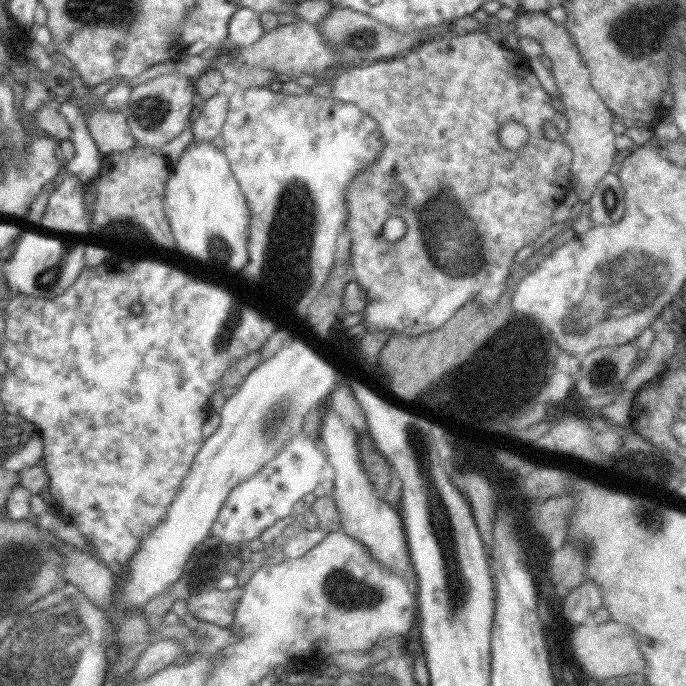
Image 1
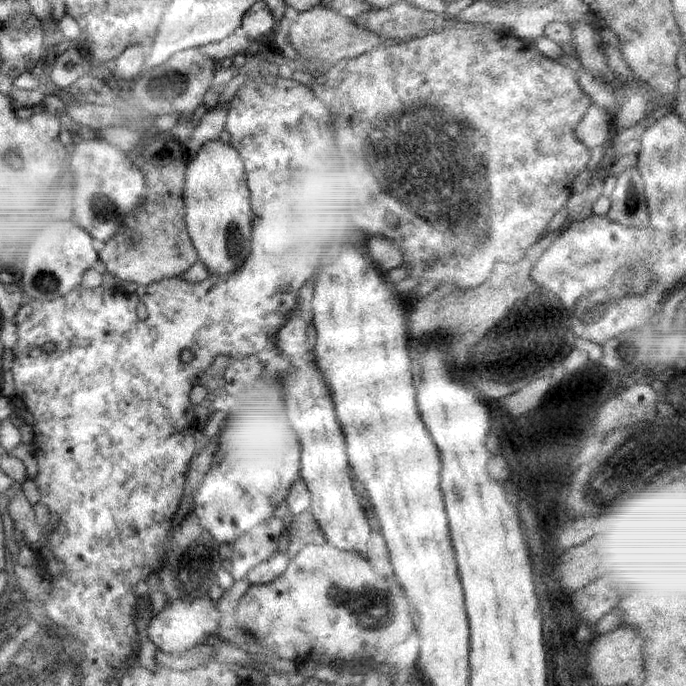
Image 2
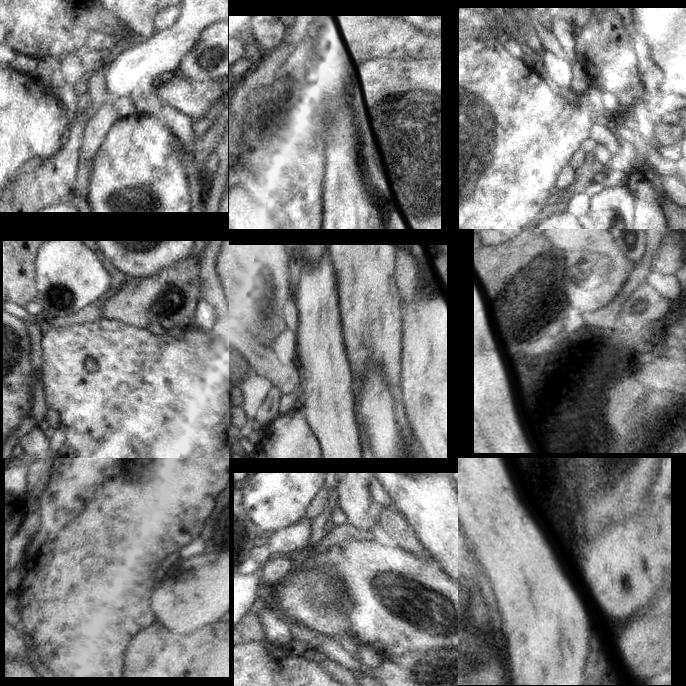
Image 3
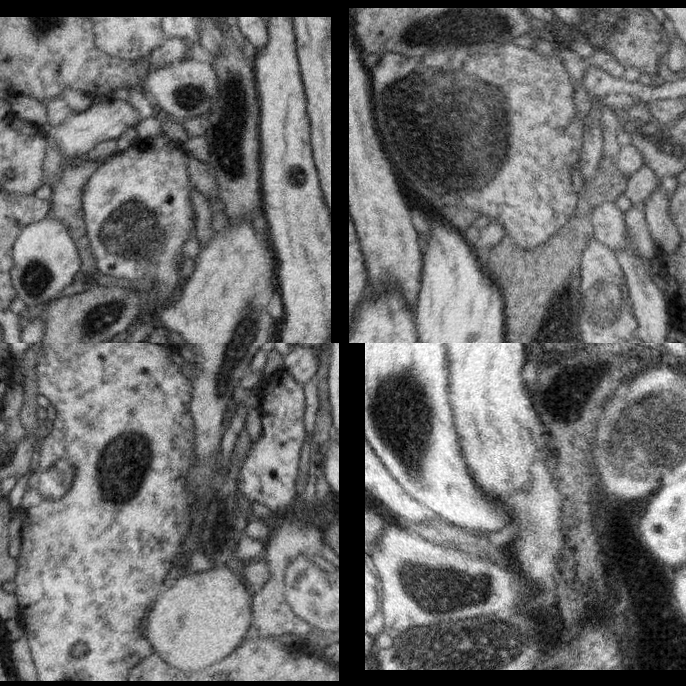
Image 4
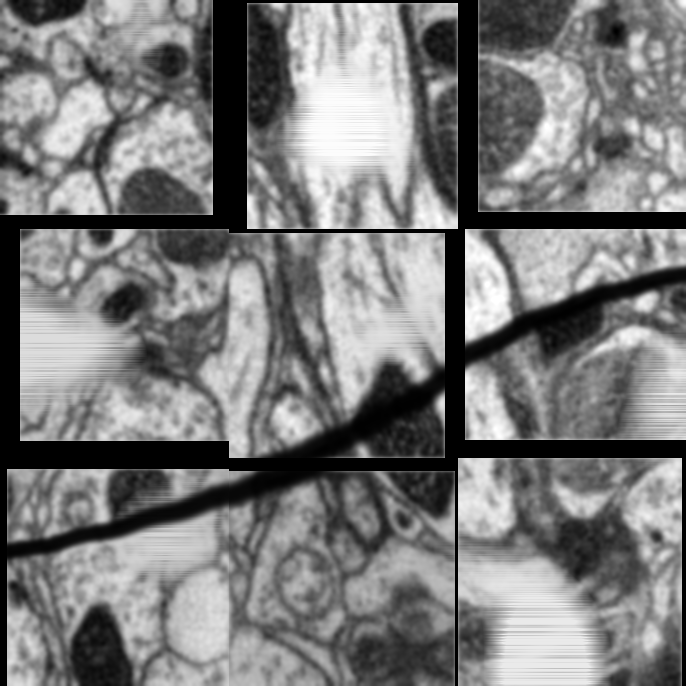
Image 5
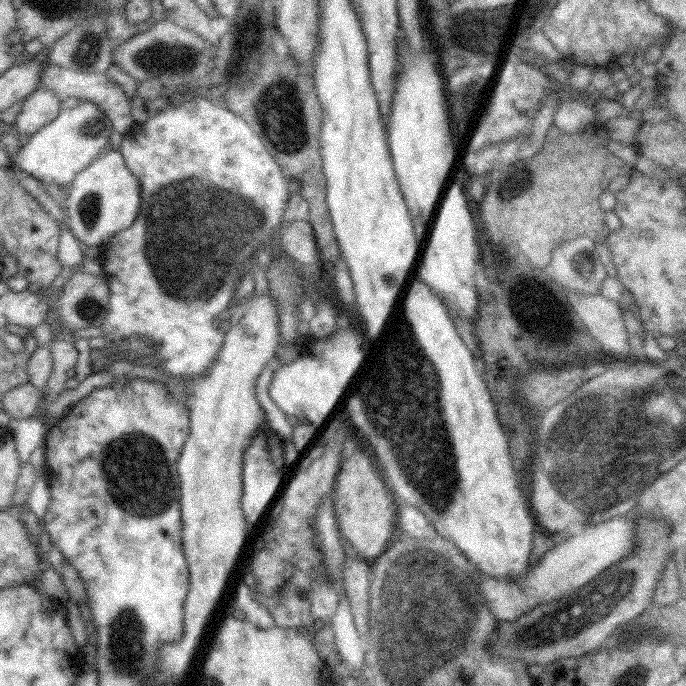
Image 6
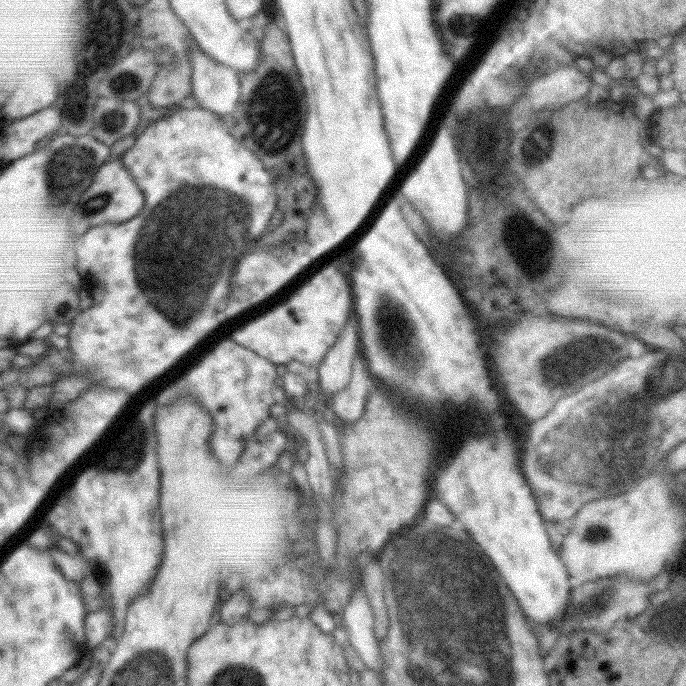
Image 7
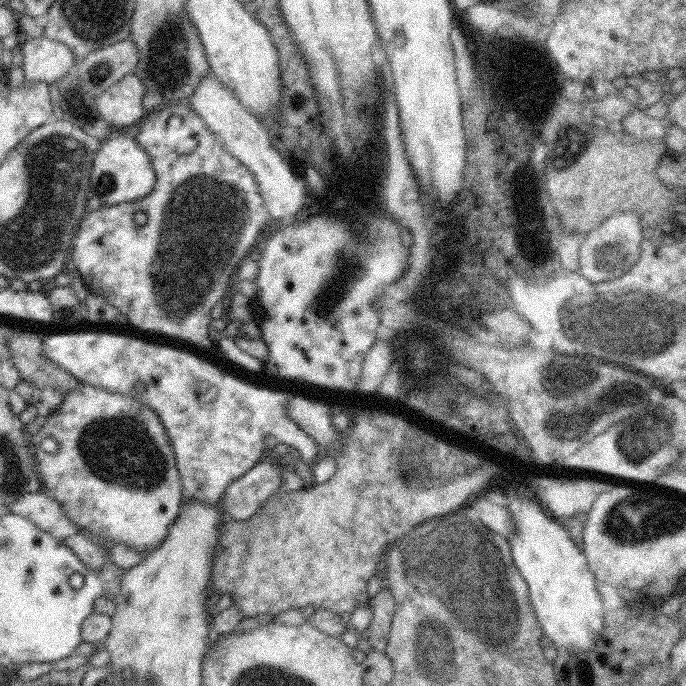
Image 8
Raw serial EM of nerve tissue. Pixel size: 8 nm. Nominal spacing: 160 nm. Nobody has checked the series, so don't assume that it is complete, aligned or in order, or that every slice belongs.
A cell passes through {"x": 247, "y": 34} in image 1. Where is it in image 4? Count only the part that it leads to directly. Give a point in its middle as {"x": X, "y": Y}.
{"x": 253, "y": 27}

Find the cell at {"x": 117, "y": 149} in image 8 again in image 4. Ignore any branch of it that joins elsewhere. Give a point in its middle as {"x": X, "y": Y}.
{"x": 45, "y": 259}

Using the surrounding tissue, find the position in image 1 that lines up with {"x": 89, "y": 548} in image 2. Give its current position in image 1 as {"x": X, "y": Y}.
{"x": 98, "y": 544}

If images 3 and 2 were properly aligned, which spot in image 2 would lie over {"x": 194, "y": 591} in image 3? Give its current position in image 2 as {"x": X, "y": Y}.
{"x": 182, "y": 627}

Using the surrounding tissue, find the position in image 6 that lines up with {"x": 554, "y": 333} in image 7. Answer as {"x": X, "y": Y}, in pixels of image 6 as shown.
{"x": 548, "y": 354}

